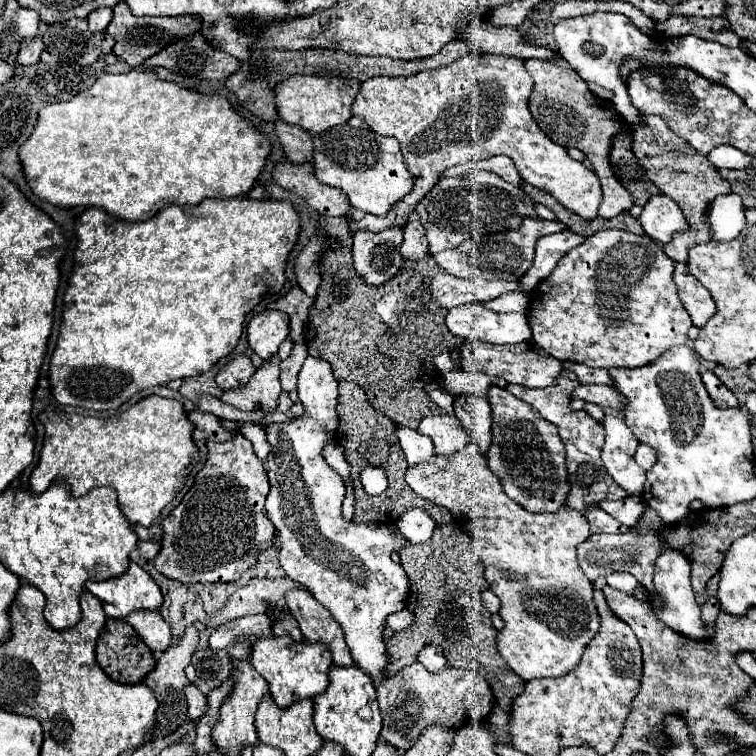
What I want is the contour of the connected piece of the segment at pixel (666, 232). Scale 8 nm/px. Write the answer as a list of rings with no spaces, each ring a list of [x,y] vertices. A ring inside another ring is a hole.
[[[656,195],[646,203],[640,215],[640,225],[648,237],[662,245],[666,245],[676,231],[688,229],[680,207],[666,195]]]

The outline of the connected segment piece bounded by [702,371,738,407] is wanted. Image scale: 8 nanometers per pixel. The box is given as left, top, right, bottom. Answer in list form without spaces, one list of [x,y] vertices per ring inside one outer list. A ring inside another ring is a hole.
[[[704,371],[702,381],[704,381],[706,391],[710,393],[714,405],[718,405],[718,407],[738,407],[738,399],[734,397],[734,393],[712,371]]]

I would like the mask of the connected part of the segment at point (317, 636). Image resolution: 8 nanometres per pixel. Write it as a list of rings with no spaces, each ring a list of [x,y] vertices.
[[[302,587],[290,589],[286,593],[286,605],[290,613],[296,617],[304,639],[326,643],[332,653],[334,665],[340,665],[340,667],[354,665],[354,659],[348,653],[350,649],[344,643],[342,627],[336,623],[336,619],[326,607],[318,605],[312,593],[308,593]]]

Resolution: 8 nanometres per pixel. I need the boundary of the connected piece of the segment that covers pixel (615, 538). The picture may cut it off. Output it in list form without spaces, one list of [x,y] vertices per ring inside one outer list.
[[[650,507],[642,513],[640,521],[630,527],[628,533],[624,535],[592,535],[588,537],[584,543],[578,545],[578,563],[582,567],[582,571],[586,573],[586,577],[590,581],[596,581],[598,577],[606,577],[614,571],[626,571],[632,573],[638,579],[638,587],[634,589],[634,597],[640,601],[648,601],[650,593],[654,593],[654,583],[652,583],[652,573],[654,573],[654,563],[656,559],[666,551],[666,541],[662,531],[668,527],[668,523],[664,523],[654,511],[650,511]]]

